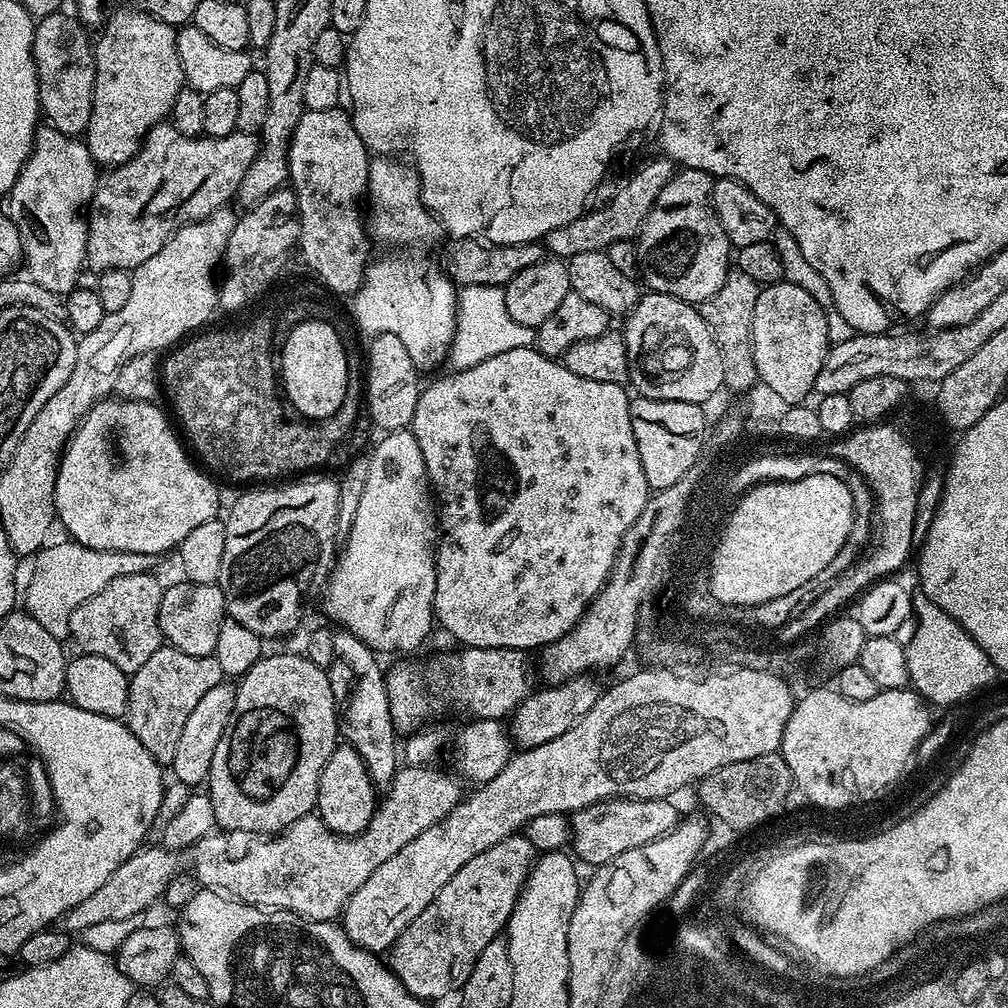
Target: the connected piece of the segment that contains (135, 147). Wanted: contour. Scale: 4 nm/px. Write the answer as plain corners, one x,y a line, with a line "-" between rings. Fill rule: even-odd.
143,10
135,11
116,12
113,16
111,13
110,19
103,25
104,33
101,34
100,41
97,39
94,44
94,106
88,123
86,143
93,163
104,170
117,168
136,157
149,130
171,113
181,88
186,84
182,62
178,58
177,29
171,24
163,24

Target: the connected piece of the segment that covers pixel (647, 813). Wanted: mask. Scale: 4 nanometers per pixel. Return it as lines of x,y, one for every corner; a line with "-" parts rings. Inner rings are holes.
614,796
610,800
600,800
585,808
579,808
570,816
570,848
577,857
581,856
591,866
599,866
618,858
618,854
626,854
626,850
634,850
638,846
646,846
646,842
654,842
658,837
666,835
676,827
678,815
671,799
633,800
627,796

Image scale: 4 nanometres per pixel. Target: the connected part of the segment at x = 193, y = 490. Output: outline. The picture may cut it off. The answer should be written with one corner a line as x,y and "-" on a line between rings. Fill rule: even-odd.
105,398
88,411
72,433
61,455
60,469
56,471
54,516
73,541
99,551
168,554
171,548
172,551
179,549
190,530
202,526
202,522
217,519
220,492
211,480
213,477
192,465
193,457
186,451
177,429
168,425
158,405
151,400

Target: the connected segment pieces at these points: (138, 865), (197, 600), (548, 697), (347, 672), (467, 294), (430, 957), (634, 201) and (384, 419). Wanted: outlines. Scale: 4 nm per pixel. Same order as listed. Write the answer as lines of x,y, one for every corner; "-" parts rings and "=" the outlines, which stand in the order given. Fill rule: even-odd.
163,846
157,848
141,847
139,852
135,852
90,898
85,898
78,902
78,906
70,906
66,914
62,914
58,921
60,931
69,934
82,934
90,926
96,926
106,920
131,921
131,916
136,916
139,912
144,912
156,899
163,897
168,891
168,884
177,875
176,860
171,851
=
179,582
168,584
162,594
162,602
158,610
161,637
171,647
182,650
182,654
191,656
213,655
218,646
218,626
226,618
224,611
224,595
219,583
193,584
=
592,674
575,676
563,684
548,684
544,689
533,691
522,703
510,713
510,736
521,749
542,746
542,742
551,742
554,738
566,734
598,702
602,685
=
343,630
334,638
334,662
326,669
330,691
334,693
336,722
343,743
349,744
366,762
366,770
377,789
384,790
396,777
398,763
398,733
390,718
388,695
384,686
385,669
380,669
381,657
366,642
=
466,284
459,289
455,297
456,329
452,335
452,345
448,348
447,363
459,370
484,362
486,358
494,358
494,354
502,354
506,350
527,348
536,343
536,329
522,326
522,322
514,322
506,310
506,298
501,286
478,286
=
491,847
466,862
451,876
450,882
446,882
434,902
397,938
390,949
390,967
410,994
435,1002
463,988
480,951
507,927
517,899
504,896
504,892
520,893
524,887
527,872
520,872
520,880
500,880
504,872
512,872
512,868
508,868
512,860
516,860
516,852
496,852
-
512,884
516,884
516,888
512,888
=
667,158
652,160
644,164
601,208
585,211
574,222
566,222
566,226
558,226
558,230
550,230
542,243
549,253
556,258
571,258
574,254
602,252
619,240
633,239
639,233
646,214
656,204
662,186
674,175
673,161
=
394,334
371,337
372,345
366,348
366,370
368,366
368,388
366,384
366,416
385,433
407,429
414,418
414,406
418,406
422,387
421,373
410,362
410,353

